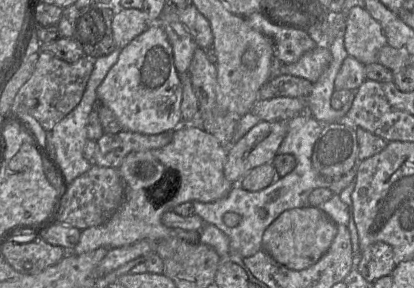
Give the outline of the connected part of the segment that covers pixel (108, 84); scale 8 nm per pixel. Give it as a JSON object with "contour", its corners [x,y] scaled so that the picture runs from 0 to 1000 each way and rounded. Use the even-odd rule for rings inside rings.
{"contour":[[[382,76],[292,170],[283,215],[234,306],[234,340],[275,392],[302,455],[386,465],[444,431],[435,378],[440,260],[423,233],[413,149]]]}

